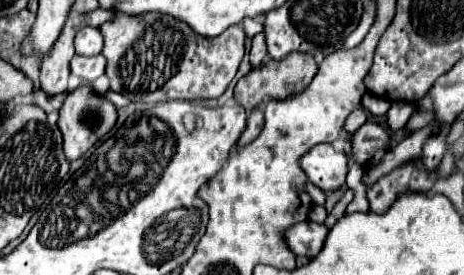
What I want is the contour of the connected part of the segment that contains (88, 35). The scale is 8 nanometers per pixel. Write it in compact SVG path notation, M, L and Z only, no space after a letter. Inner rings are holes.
M82 27L74 39L78 55L100 55L102 53L102 35L96 27Z

